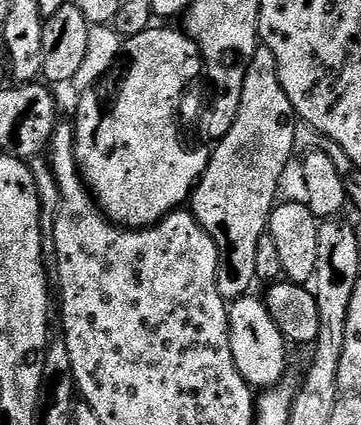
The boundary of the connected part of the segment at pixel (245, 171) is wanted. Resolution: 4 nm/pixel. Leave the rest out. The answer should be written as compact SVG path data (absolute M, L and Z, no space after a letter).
M260 47L255 50L251 62L247 64L237 119L233 119L233 125L214 146L215 150L210 150L205 171L189 198L189 211L195 216L199 226L207 232L209 239L213 239L219 252L217 287L224 299L246 297L252 292L251 285L256 284L257 243L261 243L267 233L267 221L271 218L271 210L277 204L275 196L279 193L283 172L286 171L291 156L296 156L296 126L295 109L289 103L289 95L285 95L285 87L281 87L279 82L273 51Z

